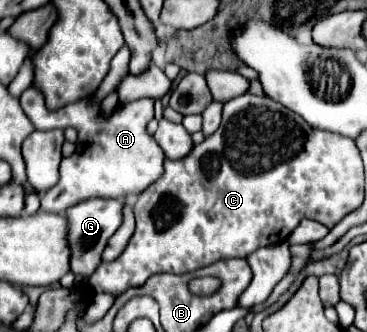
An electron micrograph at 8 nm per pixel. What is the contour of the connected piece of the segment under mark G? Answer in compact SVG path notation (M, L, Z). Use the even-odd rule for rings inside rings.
M90 199L88 203L78 203L76 207L70 207L66 211L66 217L70 221L68 229L68 243L70 243L70 265L74 275L90 277L96 267L100 265L102 251L108 243L108 239L114 235L114 231L122 225L122 207L124 201L120 199Z

